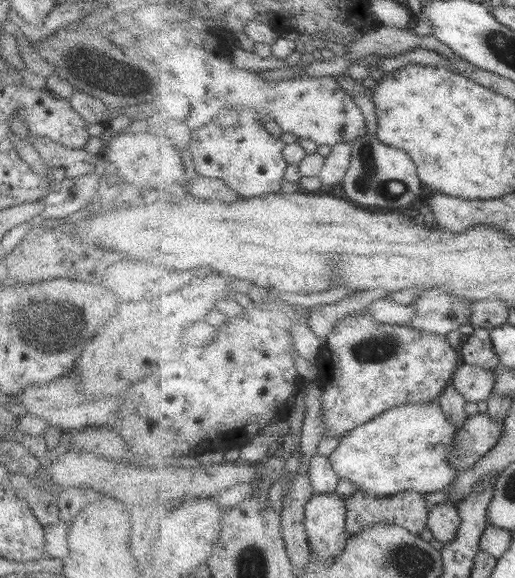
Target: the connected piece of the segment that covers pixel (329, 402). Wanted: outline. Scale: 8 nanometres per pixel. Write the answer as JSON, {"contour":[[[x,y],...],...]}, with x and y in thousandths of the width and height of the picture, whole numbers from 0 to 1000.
{"contour":[[[715,535],[660,554],[631,585],[617,635],[623,651],[614,656],[629,678],[623,730],[631,740],[631,760],[670,756],[682,744],[734,723],[742,713],[786,697],[849,694],[876,664],[891,635],[891,612],[864,581],[819,574],[788,562],[740,561],[718,545]]]}

